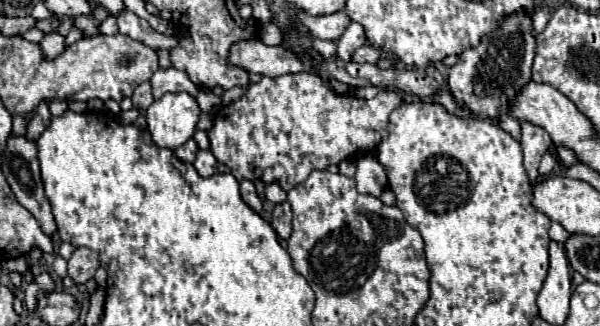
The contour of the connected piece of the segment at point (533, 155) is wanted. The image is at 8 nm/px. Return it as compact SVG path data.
M522 121L520 127L522 127L520 145L524 149L524 167L526 167L528 175L530 175L530 181L534 183L538 179L540 157L552 147L552 141L550 141L550 135L542 127L538 127L534 123Z

